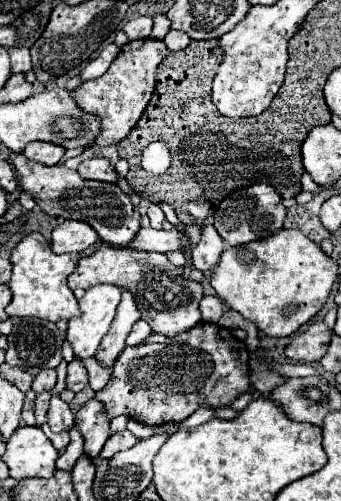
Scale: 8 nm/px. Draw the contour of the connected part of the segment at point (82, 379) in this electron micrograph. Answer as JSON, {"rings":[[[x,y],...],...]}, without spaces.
{"rings":[[[75,357],[67,366],[67,389],[73,392],[79,392],[88,385],[88,381],[89,373],[87,373],[83,361]]]}

